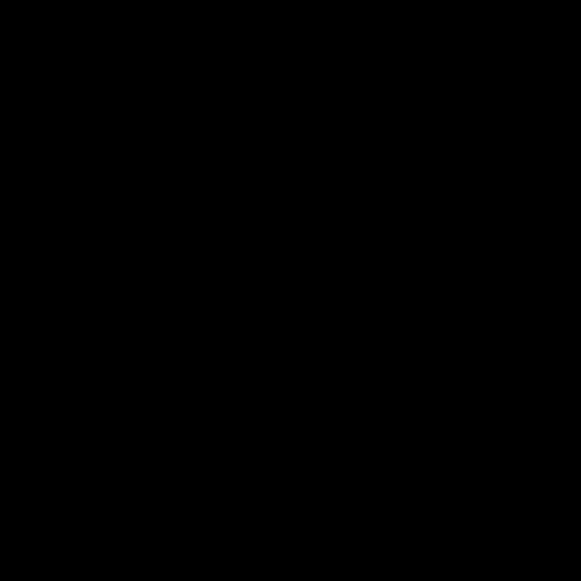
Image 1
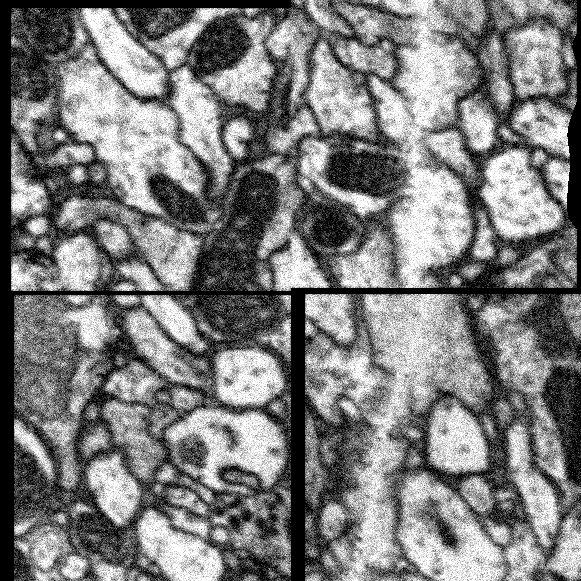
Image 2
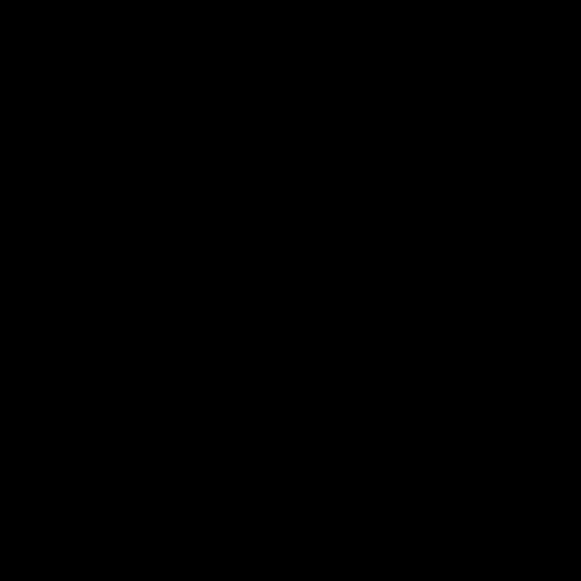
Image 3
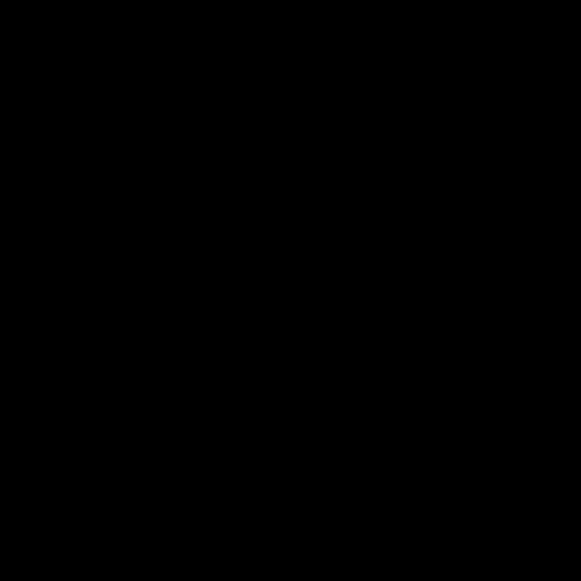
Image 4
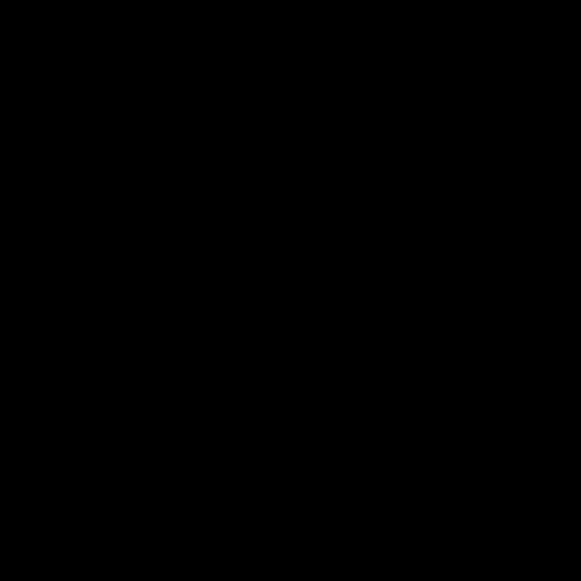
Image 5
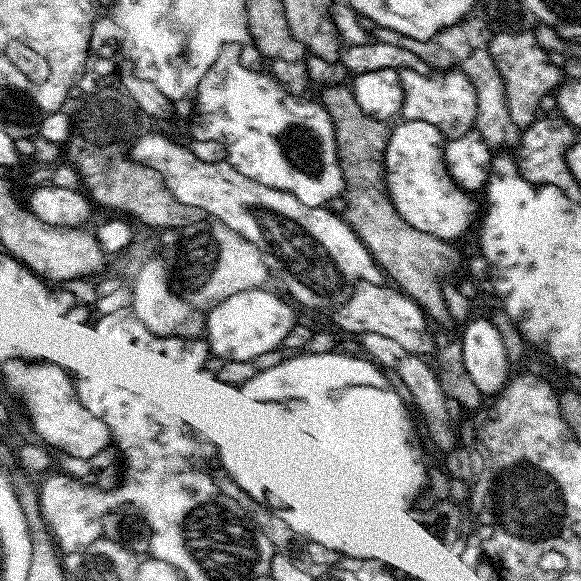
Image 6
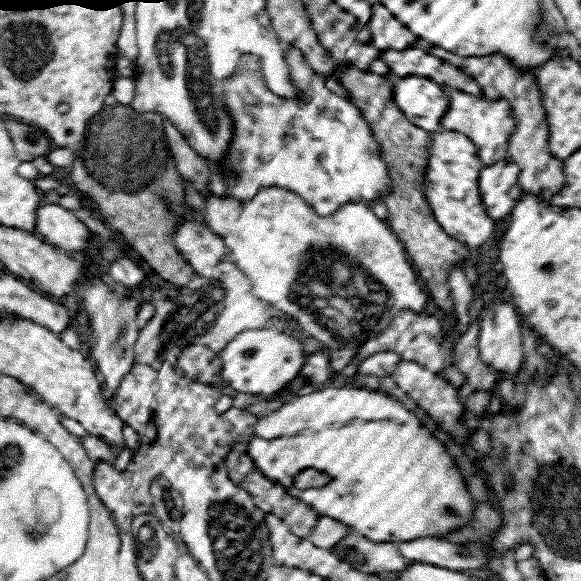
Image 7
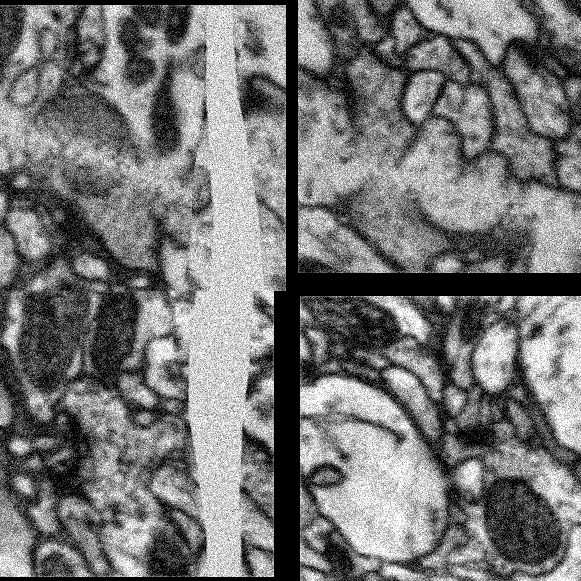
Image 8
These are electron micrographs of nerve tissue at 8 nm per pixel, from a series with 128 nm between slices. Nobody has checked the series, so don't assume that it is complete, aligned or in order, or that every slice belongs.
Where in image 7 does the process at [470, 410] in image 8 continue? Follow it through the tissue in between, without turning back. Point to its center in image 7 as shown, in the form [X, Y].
[478, 403]

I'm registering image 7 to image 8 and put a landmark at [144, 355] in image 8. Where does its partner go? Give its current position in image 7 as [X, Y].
[213, 346]

